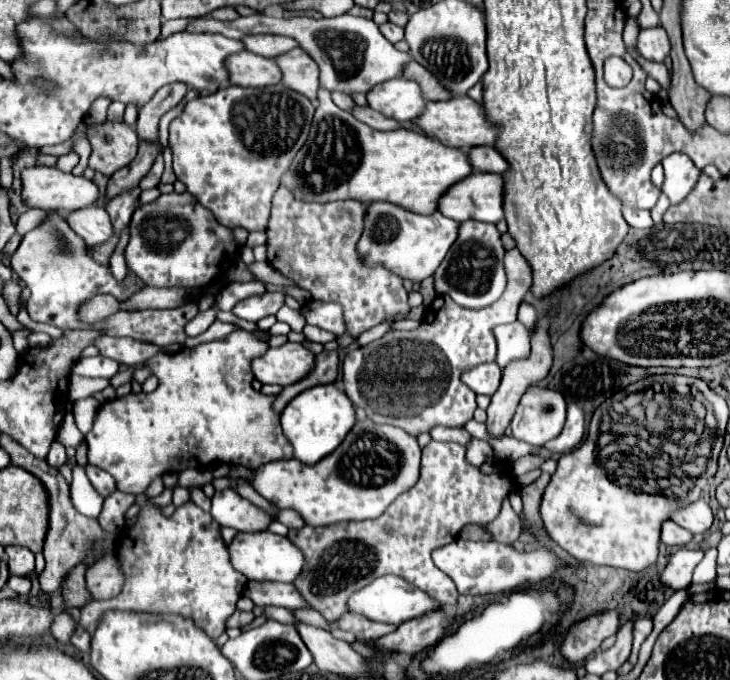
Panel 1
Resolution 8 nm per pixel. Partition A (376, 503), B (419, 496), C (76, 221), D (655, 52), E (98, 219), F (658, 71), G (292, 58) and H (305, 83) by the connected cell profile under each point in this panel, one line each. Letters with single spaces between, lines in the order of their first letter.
A
B
C E
D
F
G H

